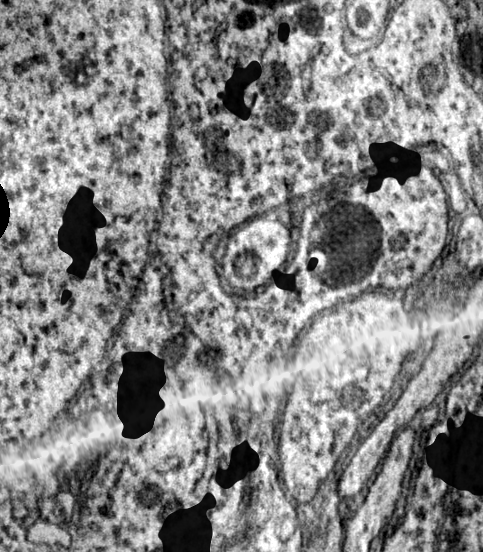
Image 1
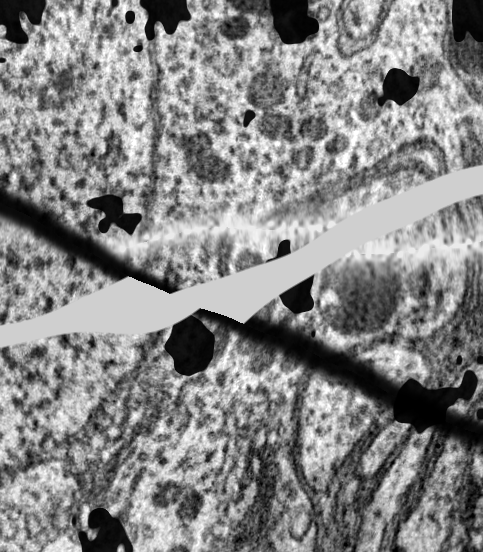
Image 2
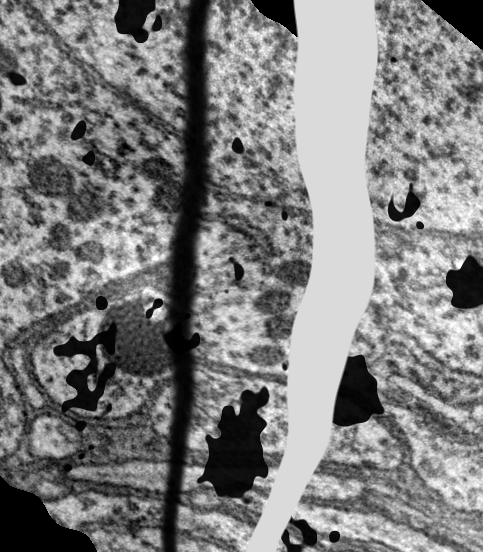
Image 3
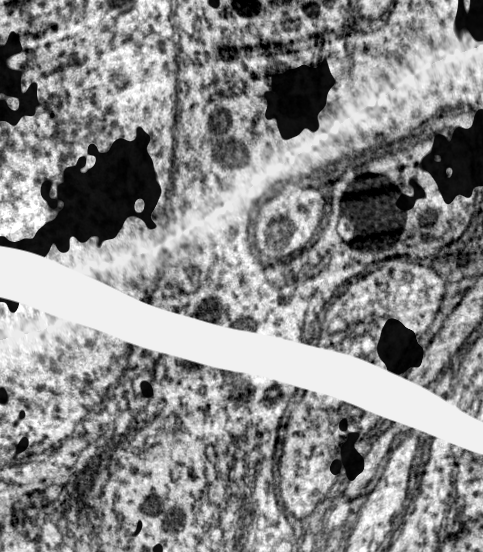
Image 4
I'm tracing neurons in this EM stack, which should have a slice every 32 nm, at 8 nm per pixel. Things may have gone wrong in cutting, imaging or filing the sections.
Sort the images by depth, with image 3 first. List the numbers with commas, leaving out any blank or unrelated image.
3, 1, 2, 4

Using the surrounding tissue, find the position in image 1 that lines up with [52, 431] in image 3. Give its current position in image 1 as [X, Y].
[471, 237]

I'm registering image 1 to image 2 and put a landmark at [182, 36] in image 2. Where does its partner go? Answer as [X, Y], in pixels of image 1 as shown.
[195, 28]

